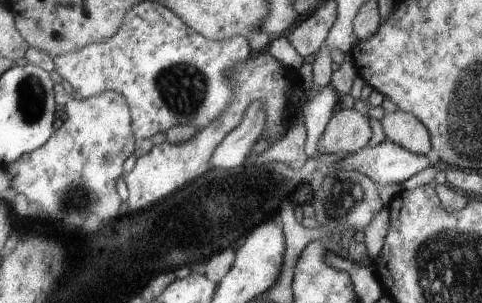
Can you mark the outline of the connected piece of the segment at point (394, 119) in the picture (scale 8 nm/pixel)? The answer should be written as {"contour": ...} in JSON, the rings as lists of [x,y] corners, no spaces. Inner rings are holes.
{"contour":[[[394,111],[394,113],[386,113],[380,119],[380,123],[384,129],[386,141],[396,143],[396,145],[404,147],[406,151],[412,151],[422,157],[432,149],[428,129],[414,115]]]}

